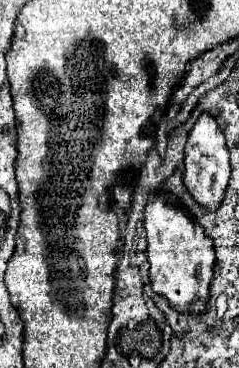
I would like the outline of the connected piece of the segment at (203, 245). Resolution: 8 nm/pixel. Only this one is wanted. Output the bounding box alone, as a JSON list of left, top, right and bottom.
[143,192,215,314]

